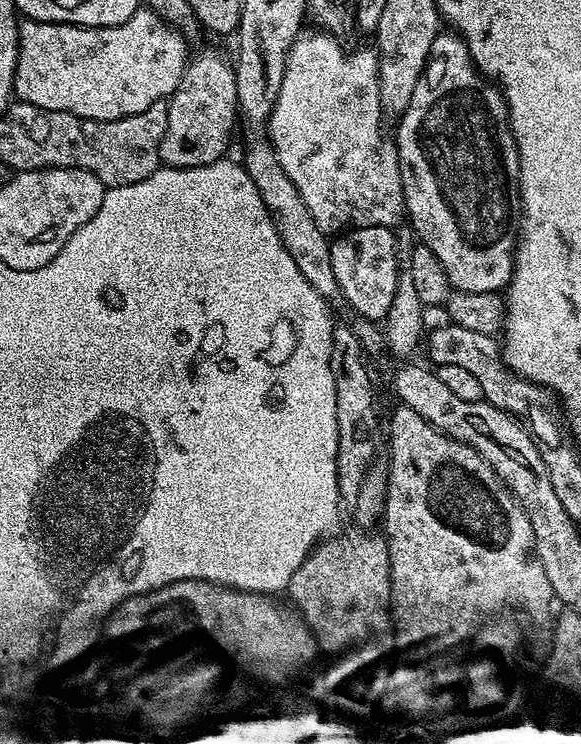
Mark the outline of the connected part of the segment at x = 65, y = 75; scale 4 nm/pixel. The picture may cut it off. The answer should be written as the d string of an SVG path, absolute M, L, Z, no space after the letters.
M146 6L137 8L134 15L129 20L122 22L118 26L110 26L109 28L84 28L80 24L51 24L50 22L42 22L41 20L29 20L27 18L20 20L20 37L18 38L18 62L14 70L14 82L12 83L12 91L17 101L33 104L42 110L50 110L51 112L65 112L66 114L74 114L78 118L90 118L91 120L117 120L118 118L126 118L134 114L142 114L142 110L150 110L150 106L154 106L154 102L159 100L168 100L178 86L178 82L184 73L184 67L188 65L190 59L190 51L188 52L188 44L184 40L177 29L161 18L156 12L151 12Z

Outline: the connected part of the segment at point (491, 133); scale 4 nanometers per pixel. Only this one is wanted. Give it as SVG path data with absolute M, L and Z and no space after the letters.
M441 30L434 38L434 42L430 46L430 54L428 55L428 65L422 70L422 74L418 78L418 86L414 86L414 95L410 98L410 106L399 117L400 129L394 132L396 141L396 153L400 159L400 173L402 174L402 182L404 183L404 207L406 209L407 219L412 219L410 225L411 231L414 233L415 239L421 244L430 246L430 250L434 250L438 262L442 262L442 266L446 266L446 274L448 281L451 282L455 290L470 290L471 292L500 292L507 289L508 284L512 281L512 261L516 258L516 242L518 239L518 213L520 211L520 159L518 158L518 150L516 149L516 139L512 133L512 127L508 121L508 103L504 101L504 95L500 93L500 89L495 84L489 82L477 68L476 63L470 58L470 50L466 46L463 36L452 30Z

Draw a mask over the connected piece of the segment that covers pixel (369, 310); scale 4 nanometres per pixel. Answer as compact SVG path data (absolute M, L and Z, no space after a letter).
M366 226L353 228L337 235L331 241L330 262L334 265L334 278L338 278L338 286L342 286L342 294L348 299L347 307L357 316L383 321L390 310L390 302L394 300L394 290L400 273L396 259L396 232L382 226Z

